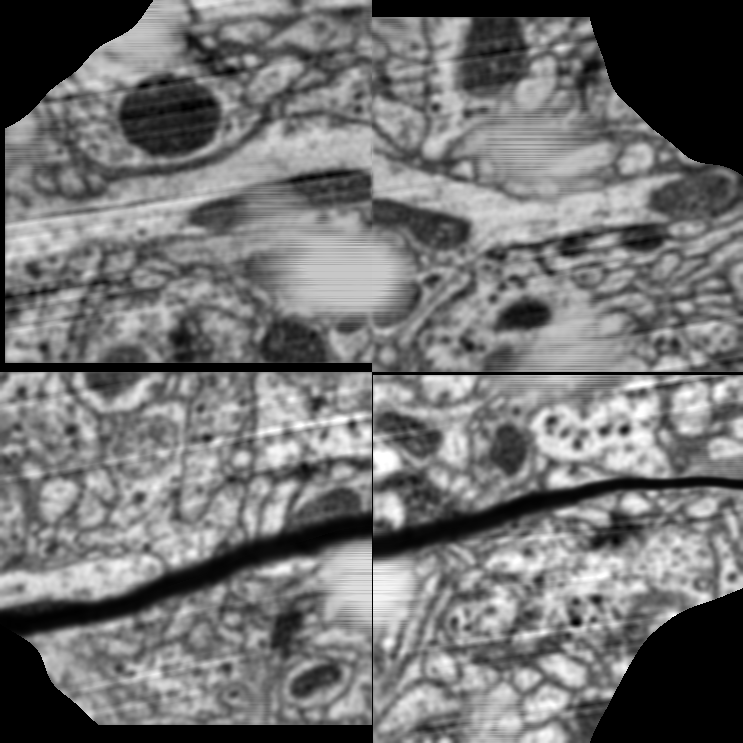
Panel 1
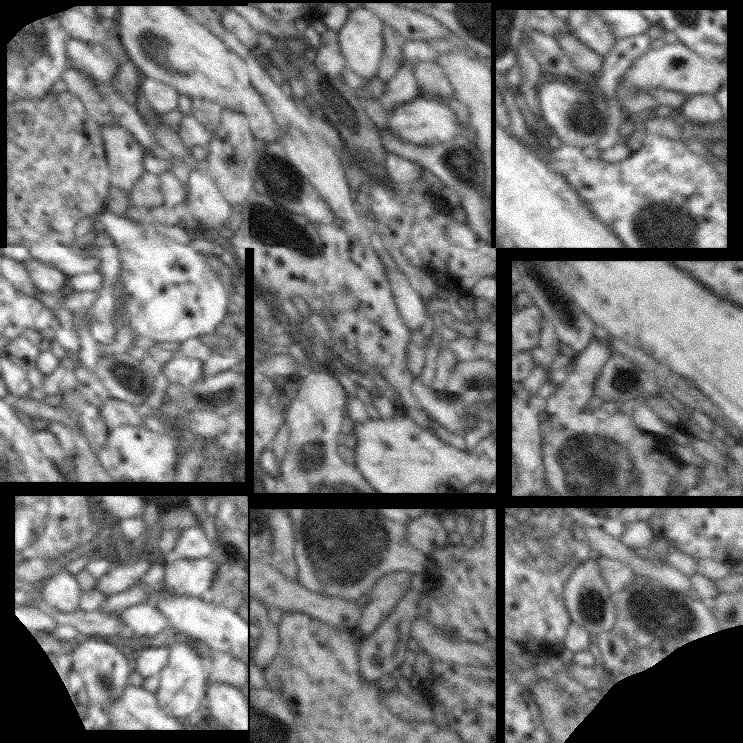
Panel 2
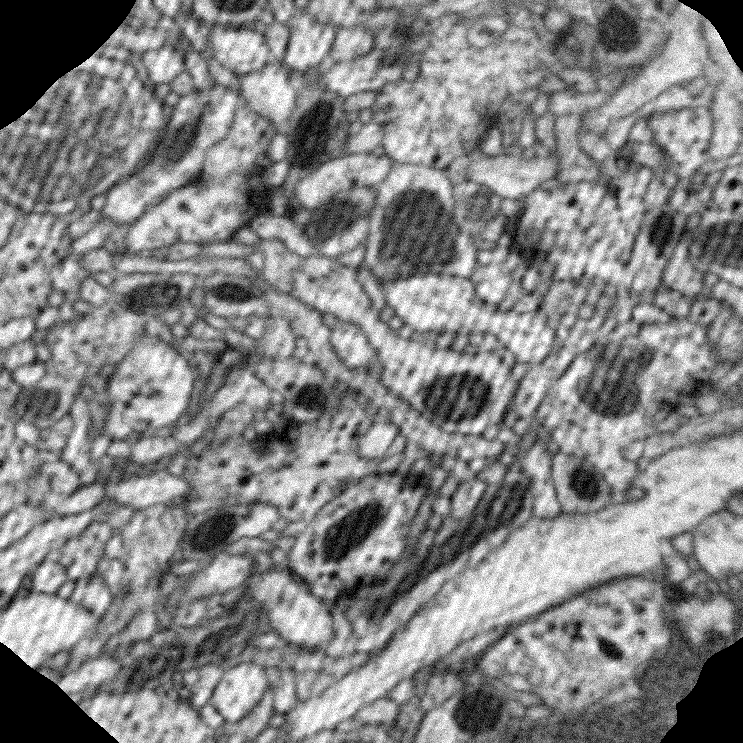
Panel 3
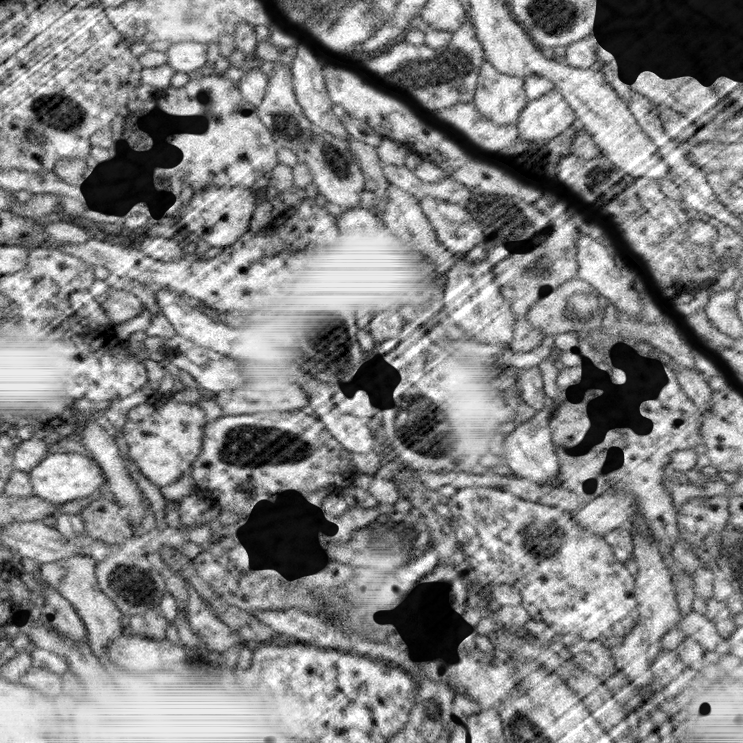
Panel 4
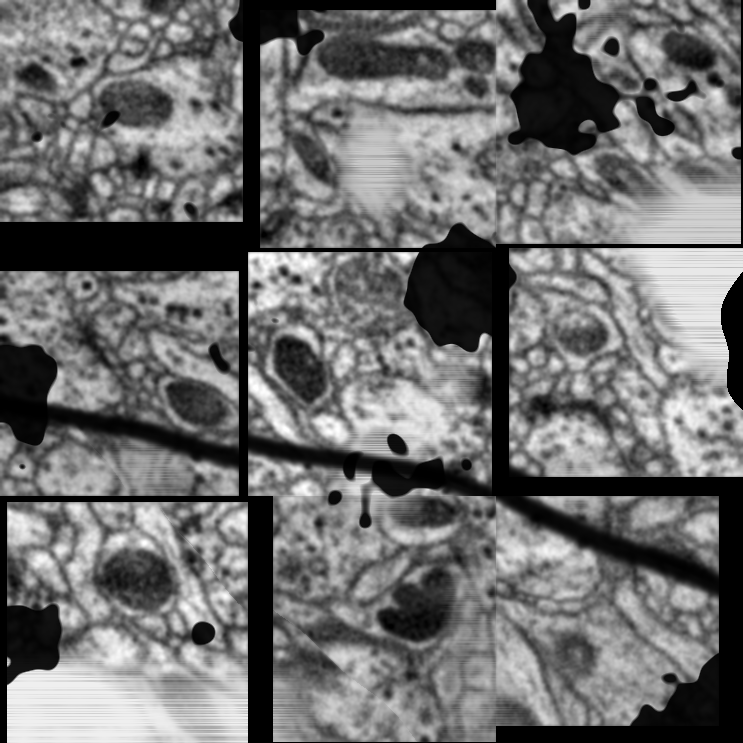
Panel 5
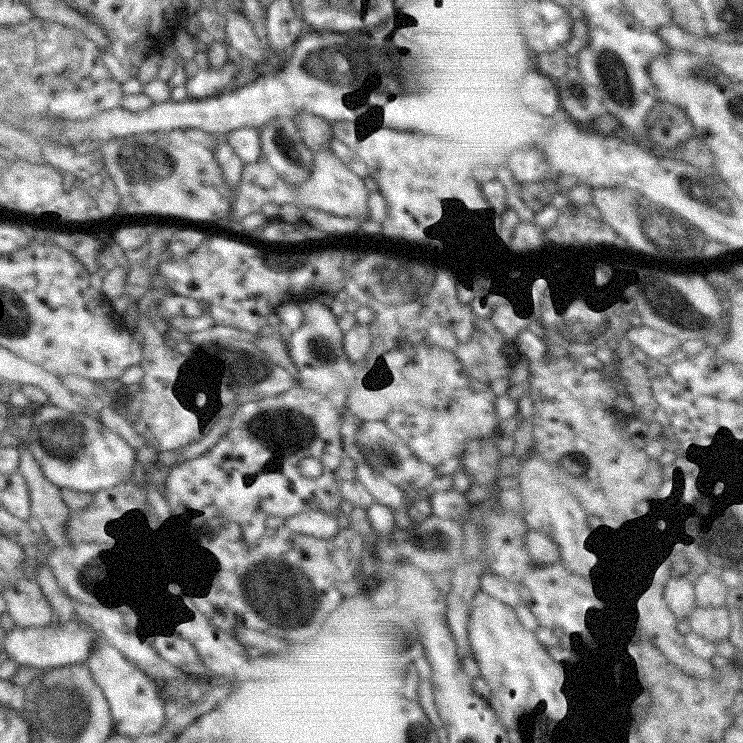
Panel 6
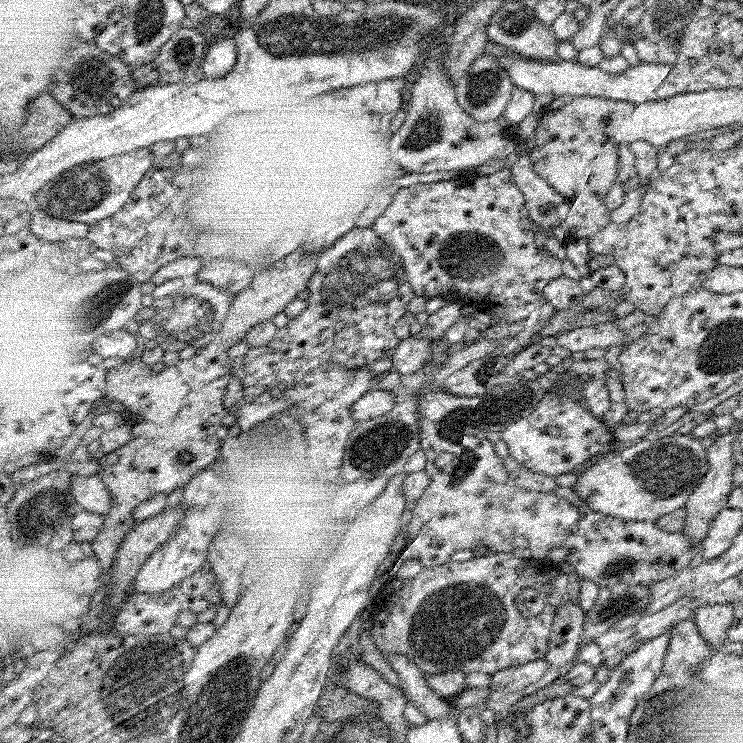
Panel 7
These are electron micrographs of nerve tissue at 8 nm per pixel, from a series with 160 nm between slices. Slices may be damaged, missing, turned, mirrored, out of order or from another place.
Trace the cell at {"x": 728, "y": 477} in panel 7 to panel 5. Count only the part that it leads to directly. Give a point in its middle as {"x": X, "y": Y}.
{"x": 79, "y": 571}

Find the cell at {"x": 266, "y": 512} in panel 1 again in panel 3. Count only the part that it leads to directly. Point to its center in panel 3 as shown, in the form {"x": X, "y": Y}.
{"x": 492, "y": 282}

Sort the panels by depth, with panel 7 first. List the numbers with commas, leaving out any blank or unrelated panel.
7, 6, 5, 4, 3, 2, 1

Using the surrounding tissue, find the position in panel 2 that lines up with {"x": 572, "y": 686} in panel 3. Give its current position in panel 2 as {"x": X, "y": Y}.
{"x": 661, "y": 169}

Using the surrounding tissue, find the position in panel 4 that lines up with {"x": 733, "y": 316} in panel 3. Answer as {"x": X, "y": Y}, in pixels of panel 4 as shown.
{"x": 656, "y": 603}

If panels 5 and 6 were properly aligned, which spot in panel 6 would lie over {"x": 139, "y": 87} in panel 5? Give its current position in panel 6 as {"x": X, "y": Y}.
{"x": 149, "y": 145}

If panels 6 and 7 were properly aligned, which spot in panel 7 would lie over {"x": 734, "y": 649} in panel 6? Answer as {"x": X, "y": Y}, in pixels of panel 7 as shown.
{"x": 18, "y": 637}

